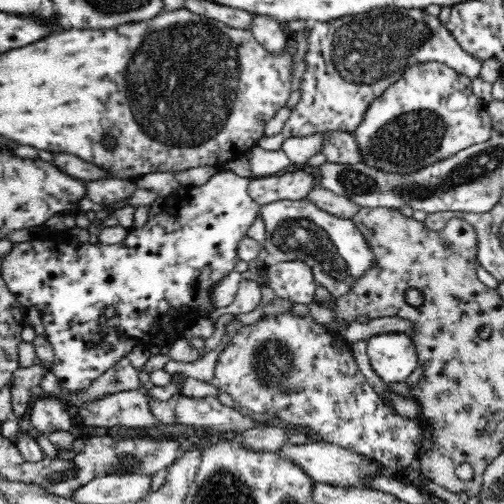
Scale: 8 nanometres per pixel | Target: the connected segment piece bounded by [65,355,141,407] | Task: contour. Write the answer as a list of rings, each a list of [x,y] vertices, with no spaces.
[[[125,355],[116,364],[108,368],[97,380],[92,382],[84,392],[74,393],[65,398],[65,404],[82,406],[90,398],[100,398],[104,394],[116,393],[122,390],[139,390],[140,380],[138,371],[132,366],[130,359]]]

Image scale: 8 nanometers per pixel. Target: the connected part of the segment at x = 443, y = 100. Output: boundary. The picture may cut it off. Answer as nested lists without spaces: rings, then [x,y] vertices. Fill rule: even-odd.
[[[432,61],[408,67],[397,82],[368,106],[352,136],[360,151],[360,163],[382,173],[405,175],[422,170],[433,162],[453,157],[469,146],[486,142],[492,133],[492,126],[487,104],[474,94],[471,78],[448,65]]]

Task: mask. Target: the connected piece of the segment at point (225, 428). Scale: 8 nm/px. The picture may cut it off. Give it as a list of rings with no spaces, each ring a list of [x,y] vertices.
[[[180,393],[174,399],[174,423],[193,427],[210,426],[214,431],[238,433],[256,427],[250,418],[220,403],[212,395],[196,398]]]

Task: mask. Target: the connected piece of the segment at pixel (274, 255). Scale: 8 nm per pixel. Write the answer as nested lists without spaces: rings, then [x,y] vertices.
[[[281,200],[261,206],[259,213],[265,222],[266,238],[263,246],[267,264],[303,260],[312,269],[317,284],[324,286],[334,299],[347,295],[352,290],[353,284],[376,264],[372,247],[352,219],[338,218],[318,208],[312,201]]]

